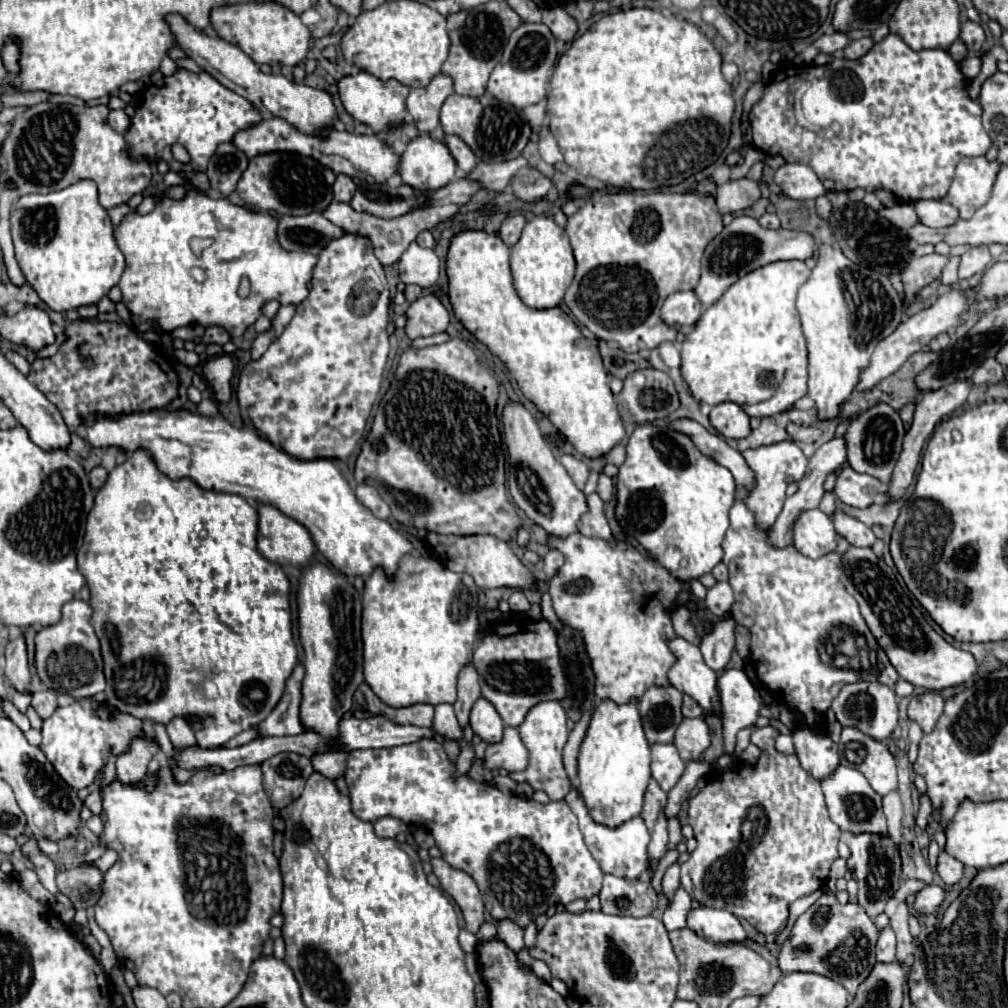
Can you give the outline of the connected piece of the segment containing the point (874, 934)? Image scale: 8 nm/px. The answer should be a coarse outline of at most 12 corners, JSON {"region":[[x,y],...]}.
{"region":[[822,895],[778,951],[782,973],[856,993],[878,929],[858,903]]}

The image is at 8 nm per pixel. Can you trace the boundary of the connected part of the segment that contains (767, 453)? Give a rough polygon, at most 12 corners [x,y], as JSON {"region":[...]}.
{"region":[[794,441],[748,449],[756,473],[746,499],[758,525],[774,525],[786,487],[808,459]]}

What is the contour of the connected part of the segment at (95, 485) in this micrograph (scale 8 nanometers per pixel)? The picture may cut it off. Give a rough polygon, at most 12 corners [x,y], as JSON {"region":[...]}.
{"region":[[94,467],[90,471],[90,485],[98,491],[108,471],[104,467]]}

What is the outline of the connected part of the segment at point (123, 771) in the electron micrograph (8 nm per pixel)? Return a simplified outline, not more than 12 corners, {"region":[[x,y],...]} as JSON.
{"region":[[134,741],[116,761],[122,785],[138,783],[160,747],[156,741]]}

